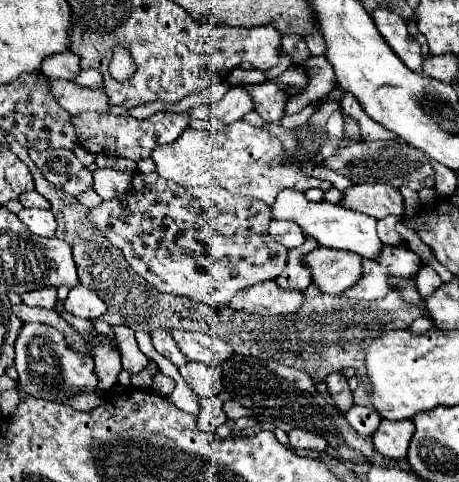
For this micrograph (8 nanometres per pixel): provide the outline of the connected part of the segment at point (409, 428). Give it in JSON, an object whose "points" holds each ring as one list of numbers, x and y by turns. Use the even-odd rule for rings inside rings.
{"points":[[381,420,373,434,373,446,385,458,403,460,413,434,415,426,411,420]]}

